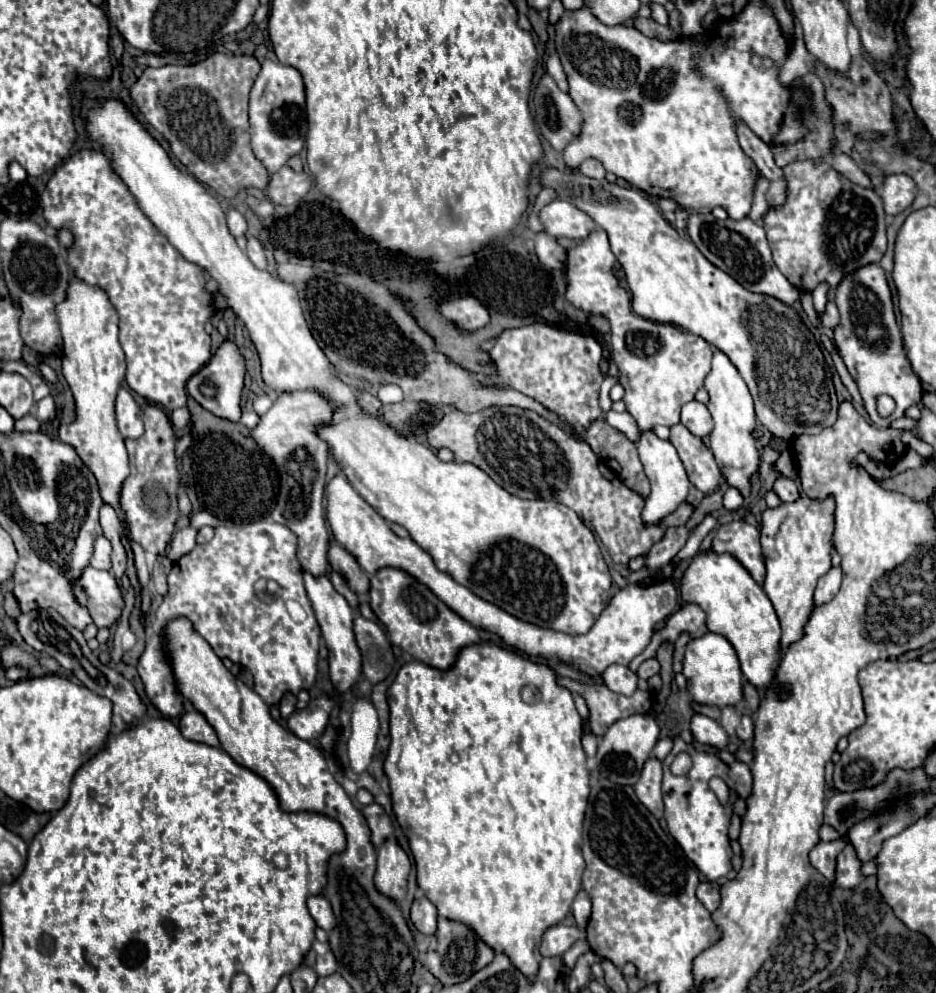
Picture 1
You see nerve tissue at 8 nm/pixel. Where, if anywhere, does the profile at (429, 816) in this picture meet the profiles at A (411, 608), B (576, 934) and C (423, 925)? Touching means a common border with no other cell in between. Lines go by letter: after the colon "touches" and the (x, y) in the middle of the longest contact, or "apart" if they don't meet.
A: touches (454, 662)
B: touches (542, 936)
C: touches (429, 900)

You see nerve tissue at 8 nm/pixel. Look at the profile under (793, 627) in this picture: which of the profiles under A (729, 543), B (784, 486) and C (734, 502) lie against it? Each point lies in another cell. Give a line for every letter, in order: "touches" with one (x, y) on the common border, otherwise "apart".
A: touches (762, 556)
B: touches (791, 501)
C: apart

